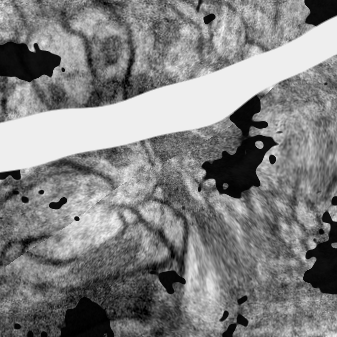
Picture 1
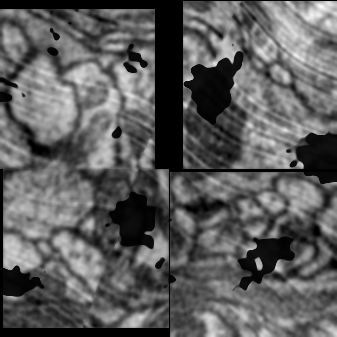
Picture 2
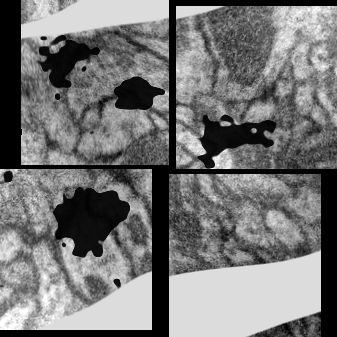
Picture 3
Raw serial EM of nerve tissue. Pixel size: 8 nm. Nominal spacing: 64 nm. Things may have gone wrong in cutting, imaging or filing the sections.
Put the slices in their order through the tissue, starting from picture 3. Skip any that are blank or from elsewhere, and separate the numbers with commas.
3, 1, 2

